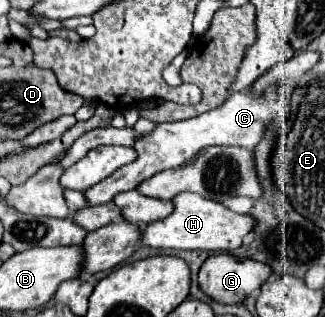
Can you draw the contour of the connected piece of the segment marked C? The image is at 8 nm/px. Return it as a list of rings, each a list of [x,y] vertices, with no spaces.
[[[282,83],[280,85],[280,99],[274,103],[266,103],[262,97],[252,95],[250,91],[238,91],[238,93],[232,93],[222,107],[212,109],[204,115],[198,115],[198,117],[192,117],[186,121],[176,121],[176,123],[158,123],[154,127],[154,131],[136,137],[134,149],[136,149],[138,157],[132,163],[120,167],[116,173],[112,173],[110,177],[106,177],[104,181],[96,183],[92,189],[86,191],[88,205],[102,205],[102,203],[112,201],[112,197],[116,193],[136,189],[144,179],[148,179],[148,177],[152,177],[164,169],[184,165],[204,147],[236,145],[236,147],[254,149],[256,143],[262,139],[262,131],[266,129],[266,125],[270,121],[274,121],[278,125],[284,125],[284,123],[288,125],[292,91],[294,91],[294,85]]]

